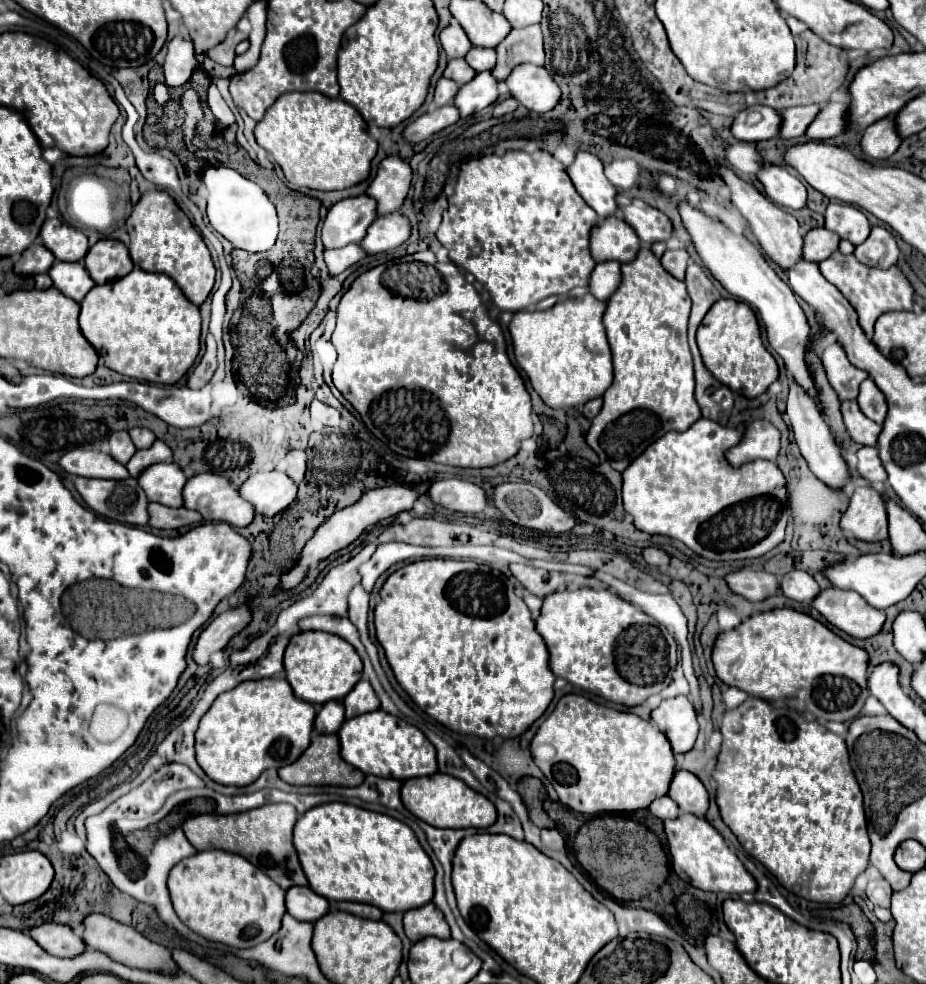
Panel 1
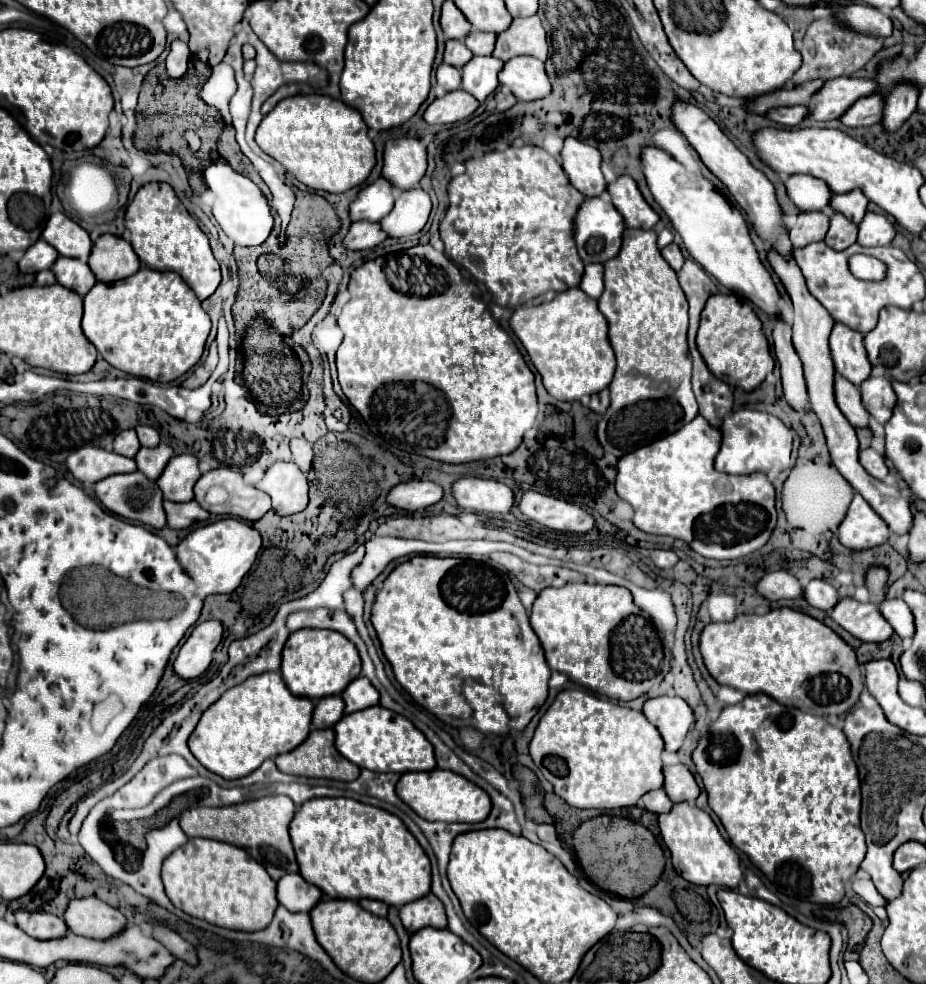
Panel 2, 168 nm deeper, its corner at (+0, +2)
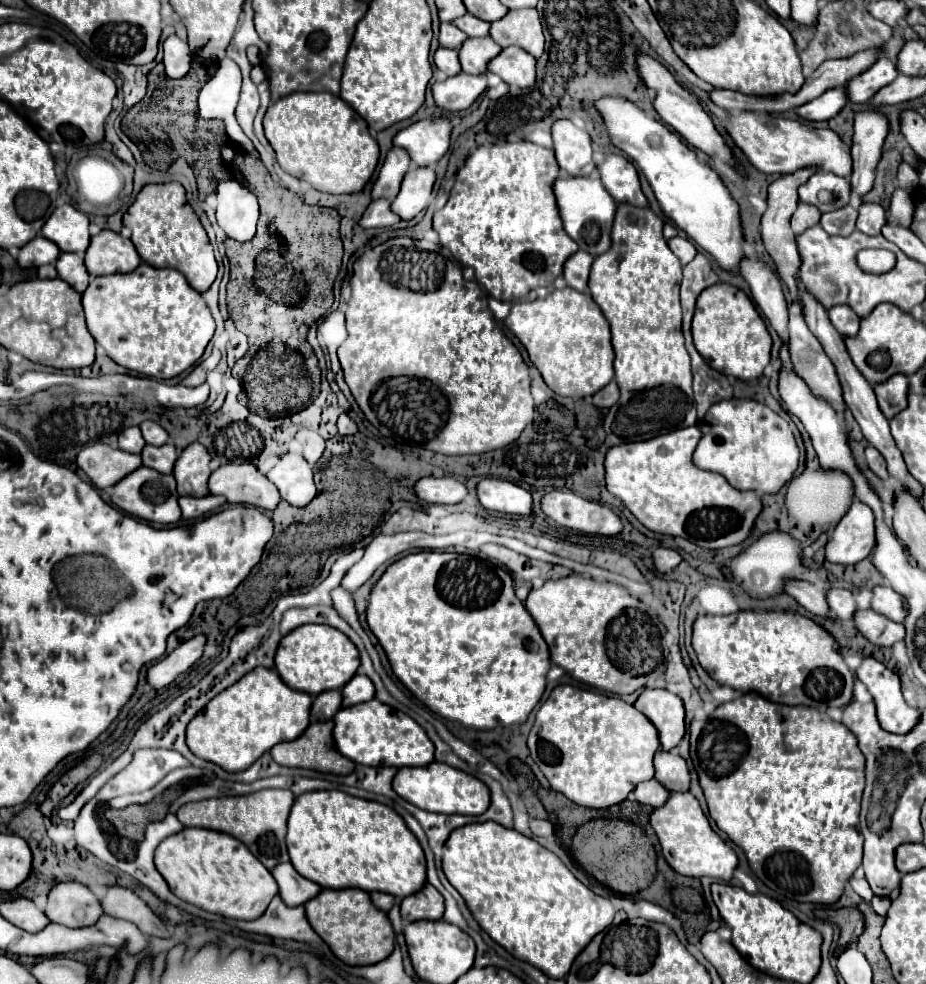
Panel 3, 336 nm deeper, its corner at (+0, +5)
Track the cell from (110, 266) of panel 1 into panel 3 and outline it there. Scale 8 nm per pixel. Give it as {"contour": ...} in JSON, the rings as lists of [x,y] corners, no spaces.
{"contour":[[[103,229],[91,237],[91,245],[85,253],[85,265],[91,275],[131,273],[141,263],[131,239],[121,237],[115,231]]]}

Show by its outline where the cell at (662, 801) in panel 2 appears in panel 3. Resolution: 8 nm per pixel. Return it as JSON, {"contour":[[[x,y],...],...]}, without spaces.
{"contour":[[[649,779],[643,781],[635,787],[633,791],[633,799],[651,807],[661,807],[669,797],[669,791],[665,791],[665,787],[657,781],[657,779]]]}

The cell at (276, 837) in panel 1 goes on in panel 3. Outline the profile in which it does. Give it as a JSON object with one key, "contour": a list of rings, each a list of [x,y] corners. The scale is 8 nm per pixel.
{"contour":[[[261,789],[257,793],[239,795],[239,797],[219,797],[205,799],[197,803],[187,803],[179,807],[177,819],[185,827],[205,827],[221,833],[229,833],[247,845],[247,849],[267,867],[273,869],[279,863],[289,861],[285,847],[287,833],[287,815],[295,801],[295,795],[289,789]]]}

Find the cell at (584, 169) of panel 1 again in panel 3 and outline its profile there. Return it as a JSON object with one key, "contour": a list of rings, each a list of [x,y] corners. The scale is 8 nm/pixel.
{"contour":[[[559,119],[551,127],[551,135],[553,135],[555,159],[565,175],[583,177],[593,173],[595,169],[593,149],[591,149],[591,139],[585,131],[577,129],[567,119]]]}

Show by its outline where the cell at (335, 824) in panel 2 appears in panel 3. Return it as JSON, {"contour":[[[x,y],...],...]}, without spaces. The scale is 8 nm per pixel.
{"contour":[[[311,791],[295,799],[287,819],[287,851],[297,873],[321,887],[357,887],[363,891],[393,893],[403,899],[425,885],[425,855],[403,817],[387,805],[359,799],[343,791]]]}

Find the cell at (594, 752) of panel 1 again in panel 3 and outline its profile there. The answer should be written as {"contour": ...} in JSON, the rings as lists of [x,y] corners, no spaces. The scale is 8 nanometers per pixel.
{"contour":[[[557,685],[535,715],[529,733],[529,751],[553,791],[563,793],[577,805],[601,809],[625,801],[637,783],[653,777],[653,755],[659,751],[659,741],[653,723],[621,697],[609,697],[573,685]]]}

